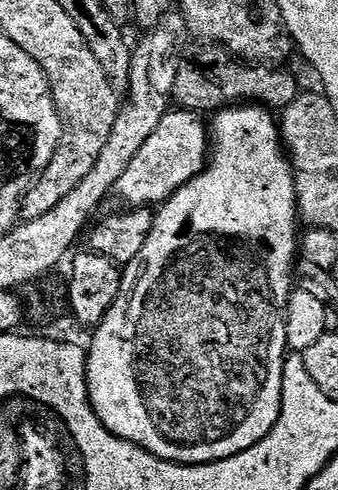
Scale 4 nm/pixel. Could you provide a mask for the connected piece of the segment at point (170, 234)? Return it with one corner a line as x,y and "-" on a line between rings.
217,123
211,127
212,151
204,171
171,198
156,208
153,228
139,253
124,264
121,292
105,320
92,332
93,344
88,344
85,360
85,380
89,386
89,404
99,421
112,435
131,441
147,453
172,463
214,463
235,453
251,449
279,421
283,393
283,365
287,358
287,331
285,307
294,290
294,266
299,259
299,216
297,213
297,186
293,169
283,146
281,129
273,123

